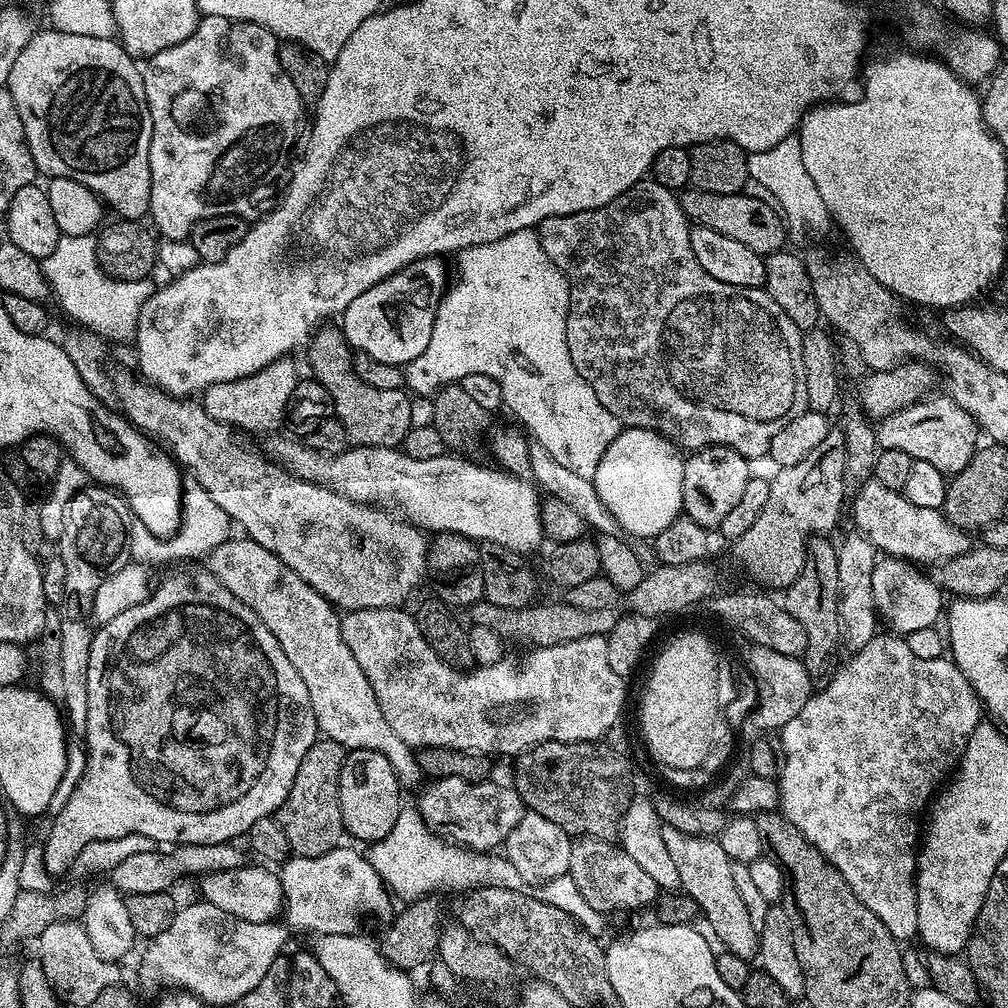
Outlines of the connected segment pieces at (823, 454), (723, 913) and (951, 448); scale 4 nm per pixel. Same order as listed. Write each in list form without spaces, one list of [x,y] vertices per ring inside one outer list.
[[[840,430],[829,431],[826,438],[822,438],[819,446],[814,446],[814,450],[810,450],[810,454],[806,454],[806,458],[802,458],[802,462],[798,462],[798,466],[786,466],[779,469],[775,474],[776,477],[771,477],[768,485],[768,501],[766,506],[762,506],[762,514],[758,514],[758,518],[754,518],[754,526],[750,526],[750,530],[746,530],[746,534],[739,536],[734,541],[734,548],[736,548],[736,560],[757,580],[760,584],[769,584],[772,588],[780,588],[779,590],[786,590],[798,578],[798,574],[802,574],[802,566],[804,559],[808,557],[808,541],[813,534],[828,534],[831,533],[831,528],[835,526],[840,520],[840,507],[844,504],[844,486],[846,487],[845,472],[846,466],[846,450],[844,449],[844,434]]]
[[[663,823],[661,836],[670,858],[677,867],[681,889],[694,898],[703,919],[717,932],[725,951],[732,952],[746,961],[751,961],[758,952],[759,929],[757,929],[739,897],[735,885],[732,859],[723,850],[719,839],[709,836],[688,835],[678,827]]]
[[[944,396],[938,400],[925,399],[909,408],[900,408],[894,414],[883,417],[875,425],[875,430],[881,449],[904,450],[912,460],[930,462],[930,466],[945,474],[961,472],[978,450],[976,419],[951,398]]]

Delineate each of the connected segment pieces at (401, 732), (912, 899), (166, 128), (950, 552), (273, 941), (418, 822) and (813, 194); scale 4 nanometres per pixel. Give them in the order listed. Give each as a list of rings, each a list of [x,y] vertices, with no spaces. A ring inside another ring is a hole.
[[[404,608],[349,612],[340,624],[341,637],[369,679],[390,729],[415,750],[453,748],[481,754],[497,752],[500,756],[516,758],[521,752],[551,740],[566,743],[603,741],[607,731],[621,719],[626,680],[610,666],[607,639],[603,636],[578,638],[574,642],[535,649],[521,664],[505,658],[497,664],[461,670],[452,668],[442,657],[434,654],[422,630],[418,630],[413,613]]]
[[[877,634],[872,637],[866,646],[855,649],[852,656],[836,673],[831,673],[832,681],[824,689],[817,691],[798,710],[790,722],[786,722],[784,728],[779,729],[779,747],[782,749],[782,767],[778,777],[780,785],[780,807],[779,811],[802,834],[812,845],[822,853],[832,865],[840,871],[842,878],[854,890],[854,894],[872,911],[879,920],[890,930],[890,934],[895,940],[907,942],[918,933],[918,898],[916,897],[916,862],[918,859],[918,845],[922,840],[922,817],[933,799],[938,786],[943,785],[955,773],[960,759],[964,756],[966,746],[970,742],[970,734],[982,723],[982,705],[980,699],[976,697],[976,692],[972,684],[958,670],[958,666],[953,664],[951,659],[941,658],[927,660],[918,658],[910,650],[904,638],[896,634]]]
[[[204,16],[196,25],[194,34],[158,54],[147,57],[148,68],[143,69],[144,89],[146,90],[146,102],[150,106],[150,118],[152,119],[152,141],[150,142],[150,202],[148,211],[150,220],[156,223],[155,231],[165,240],[187,241],[192,234],[192,227],[199,220],[208,216],[242,216],[245,218],[259,218],[272,211],[278,203],[278,197],[288,187],[290,173],[294,168],[292,155],[297,155],[302,141],[310,128],[309,117],[304,117],[306,106],[294,90],[294,82],[282,70],[280,65],[280,44],[273,32],[254,22],[245,20],[231,20],[230,18],[218,18],[217,16]]]
[[[875,482],[859,485],[857,492],[860,493],[852,504],[852,520],[860,527],[857,529],[863,536],[881,553],[917,565],[935,566],[969,551],[969,533],[963,528],[955,528],[944,517],[943,511],[914,506],[903,494],[886,490],[886,486]]]
[[[199,903],[185,908],[183,905],[166,931],[147,941],[143,953],[148,955],[148,972],[160,976],[165,989],[191,992],[208,1006],[226,1006],[238,1002],[242,994],[250,994],[250,990],[266,978],[266,970],[270,970],[277,956],[285,951],[284,939],[288,932],[280,922],[251,924],[228,916],[226,910],[218,910],[218,906]],[[164,944],[168,944],[168,952],[176,952],[176,956],[156,956],[156,952],[164,952]]]
[[[403,805],[398,821],[382,840],[373,841],[364,850],[367,861],[379,872],[389,891],[402,902],[433,895],[438,890],[503,888],[519,881],[517,871],[508,858],[498,852],[473,852],[463,845],[446,841],[425,823],[417,807]]]
[[[795,135],[787,136],[778,146],[770,150],[748,153],[748,179],[753,185],[765,188],[767,195],[774,201],[775,207],[782,213],[787,231],[796,240],[804,240],[808,232],[816,232],[830,224],[826,210],[826,202],[822,202],[822,194],[818,194],[818,186],[814,186],[814,178],[806,170],[802,162],[800,141]]]

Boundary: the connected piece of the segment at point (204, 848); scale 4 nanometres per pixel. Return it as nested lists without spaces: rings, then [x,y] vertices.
[[[235,843],[227,844],[178,844],[171,850],[156,850],[160,852],[148,852],[152,850],[139,850],[130,858],[123,859],[110,873],[110,883],[117,892],[125,897],[134,894],[158,894],[167,892],[180,876],[194,876],[203,878],[213,876],[216,872],[226,870],[238,870],[246,863],[243,847],[235,848]]]

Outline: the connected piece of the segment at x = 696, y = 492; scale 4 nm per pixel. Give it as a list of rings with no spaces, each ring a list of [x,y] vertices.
[[[721,444],[693,451],[684,462],[683,515],[694,518],[694,522],[698,522],[698,526],[703,528],[719,529],[722,518],[730,514],[730,510],[740,501],[743,492],[746,491],[746,482],[750,478],[748,464],[750,464],[749,457],[738,454],[738,450]]]

